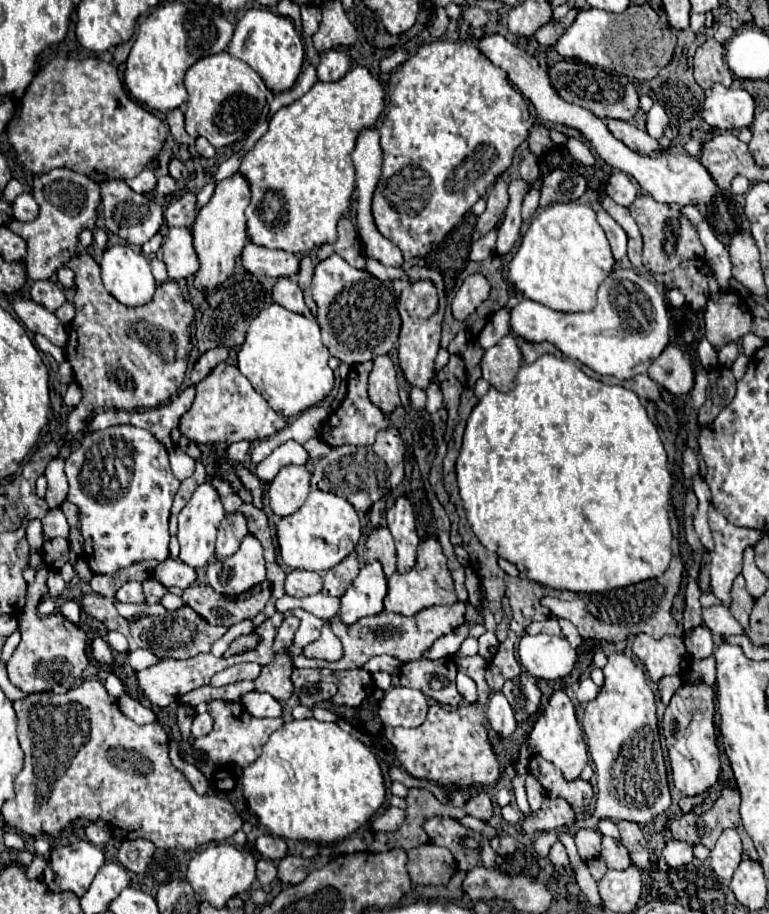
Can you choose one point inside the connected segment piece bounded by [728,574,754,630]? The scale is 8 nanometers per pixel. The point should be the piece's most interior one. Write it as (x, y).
(741, 606)

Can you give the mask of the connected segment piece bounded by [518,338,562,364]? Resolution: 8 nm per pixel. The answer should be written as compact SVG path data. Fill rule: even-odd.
M518 338L518 346L520 346L520 352L522 352L522 356L524 356L524 362L528 364L528 362L534 362L536 358L540 358L542 354L554 354L554 356L562 356L562 352L556 348L556 346L552 346L550 342L542 342L542 344L530 344L530 342L526 342L526 340L522 340L522 338Z

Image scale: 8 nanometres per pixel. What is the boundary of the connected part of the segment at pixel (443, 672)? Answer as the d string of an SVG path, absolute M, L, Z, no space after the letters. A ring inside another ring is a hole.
M452 658L404 662L400 668L400 686L422 690L440 704L458 706L462 702L462 696L456 690L456 664Z

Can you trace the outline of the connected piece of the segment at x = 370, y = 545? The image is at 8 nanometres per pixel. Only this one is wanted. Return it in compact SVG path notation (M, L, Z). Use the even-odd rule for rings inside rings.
M376 528L366 540L366 550L368 550L368 562L382 562L384 574L392 576L396 572L396 548L394 540L388 528Z

